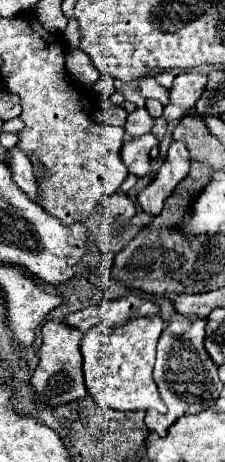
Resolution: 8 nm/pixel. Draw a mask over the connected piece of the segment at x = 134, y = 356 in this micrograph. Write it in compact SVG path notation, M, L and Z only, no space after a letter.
M161 316L133 318L123 326L93 326L83 334L81 354L83 354L83 372L85 386L89 396L101 408L113 410L165 410L157 386L153 382L153 364L155 364L155 346L165 322Z

